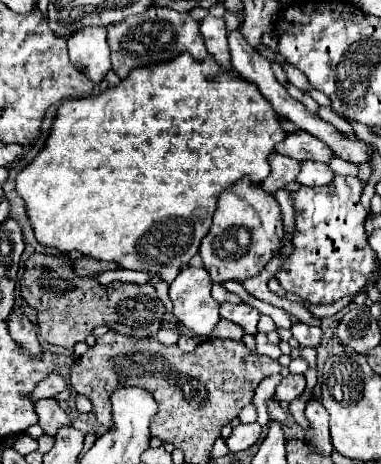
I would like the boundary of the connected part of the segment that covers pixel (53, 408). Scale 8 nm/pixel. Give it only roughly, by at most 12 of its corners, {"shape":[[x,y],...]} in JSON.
{"shape":[[55,399],[37,401],[39,425],[47,435],[71,425]]}

